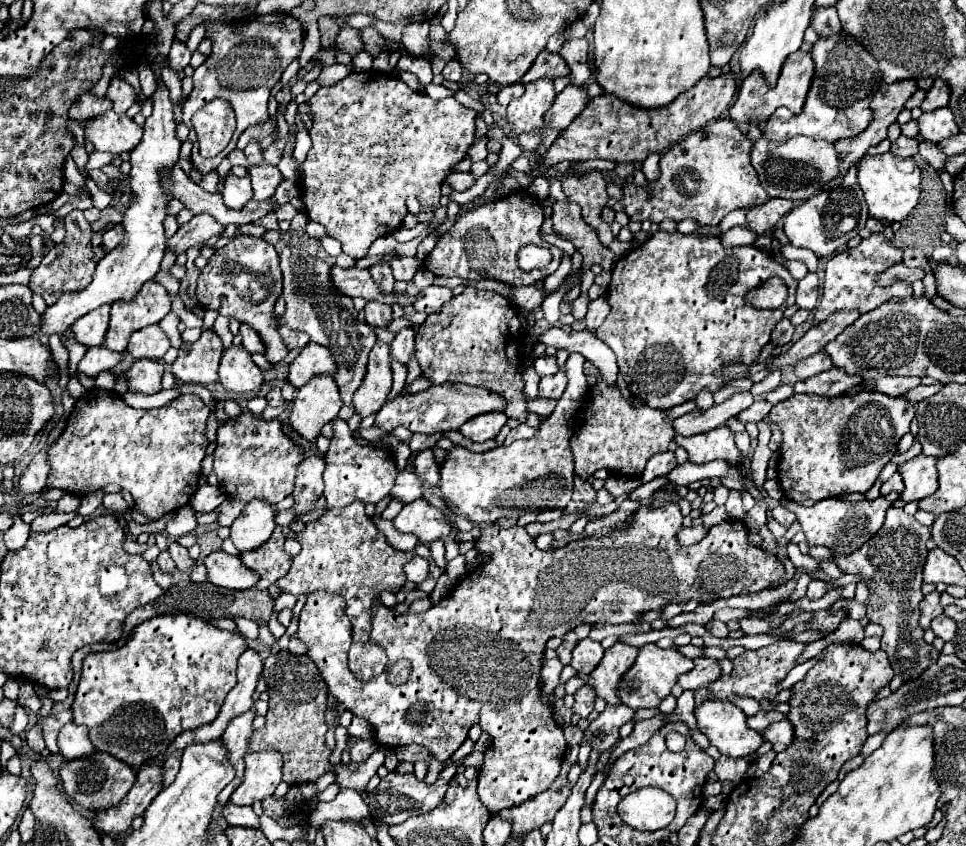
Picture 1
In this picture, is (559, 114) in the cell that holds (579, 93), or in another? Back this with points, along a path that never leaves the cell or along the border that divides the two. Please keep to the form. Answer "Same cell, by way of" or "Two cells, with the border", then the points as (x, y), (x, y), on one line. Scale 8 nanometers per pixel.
Same cell, by way of (571, 106)

